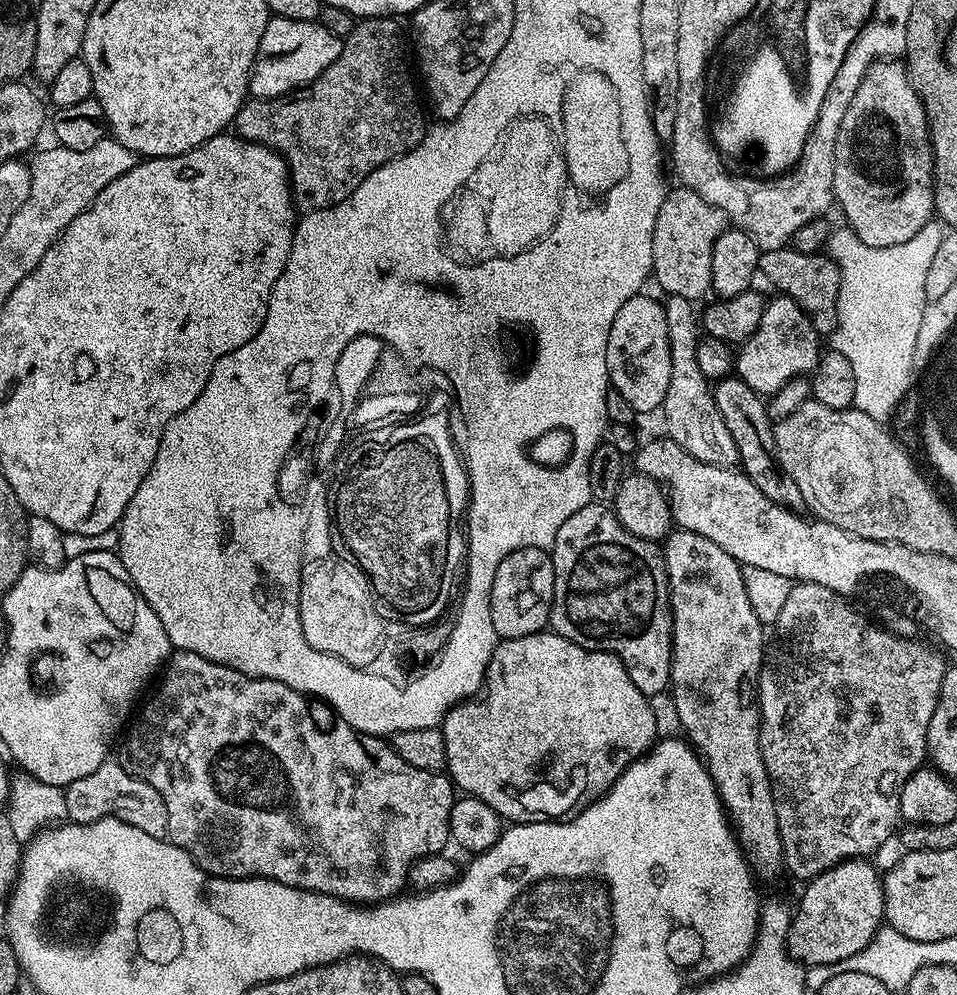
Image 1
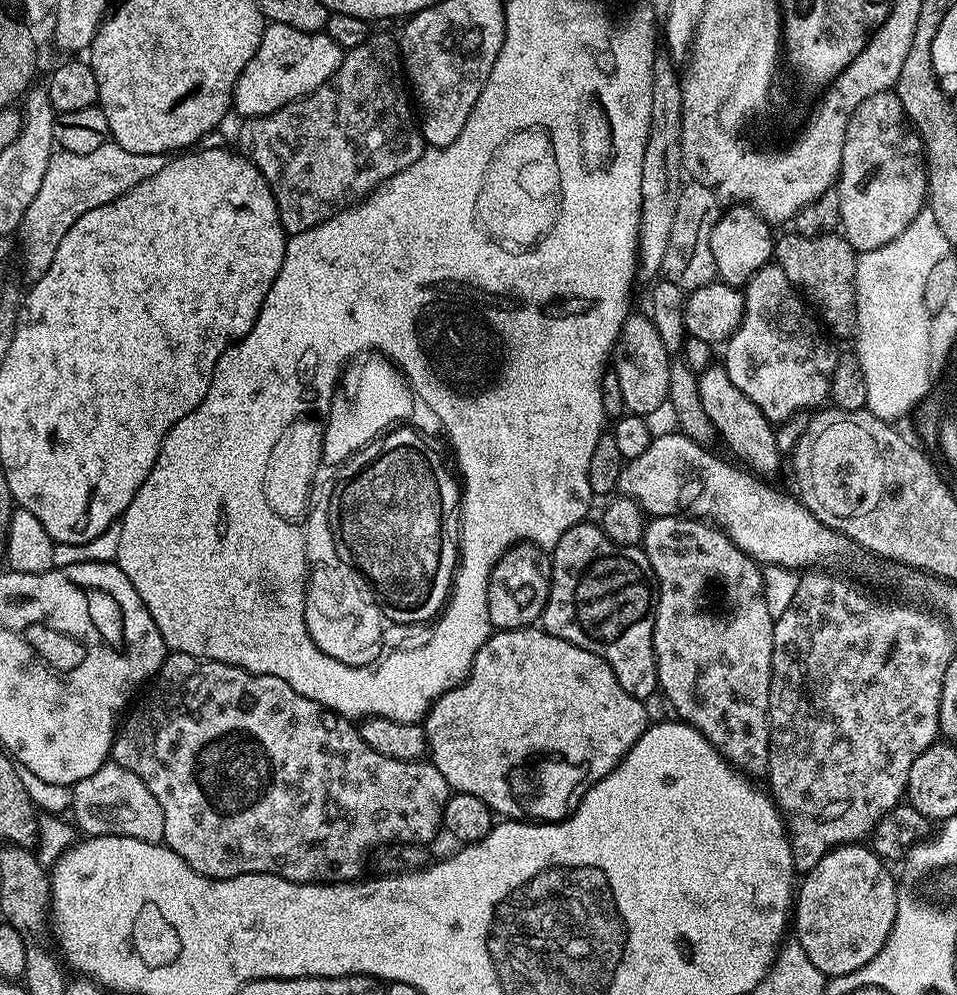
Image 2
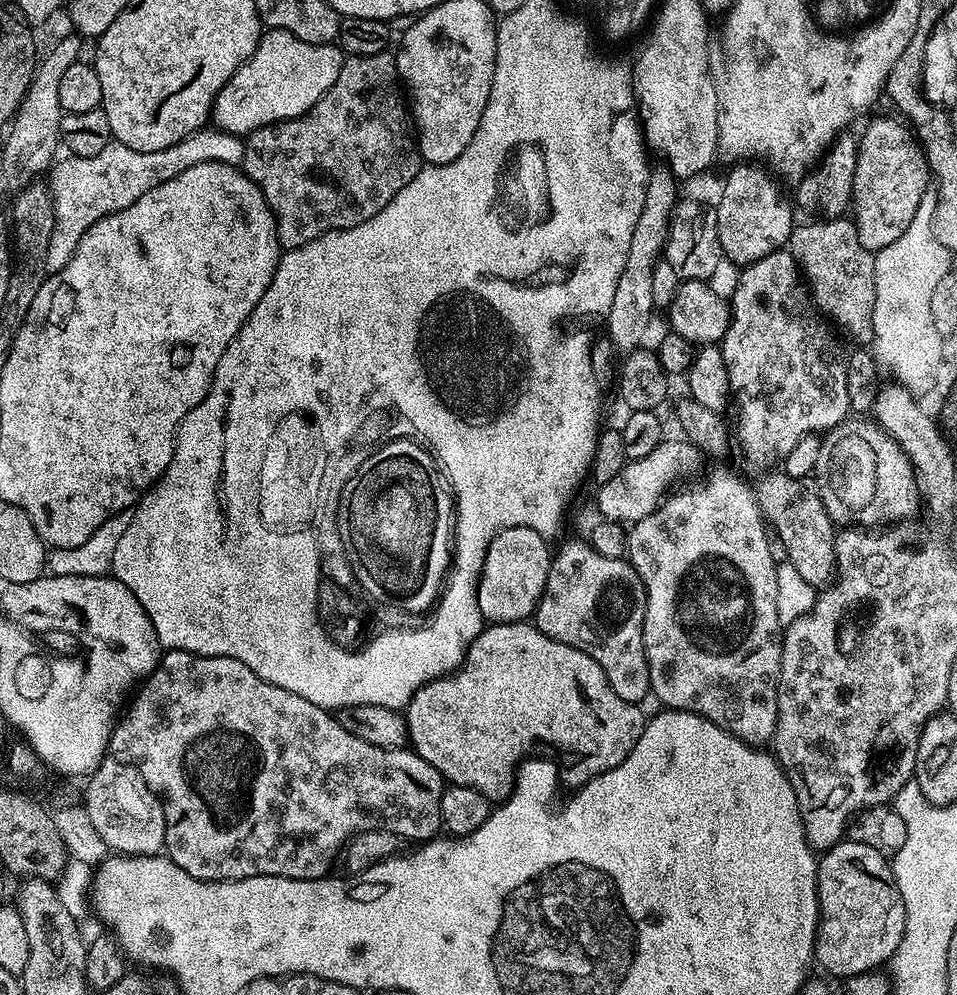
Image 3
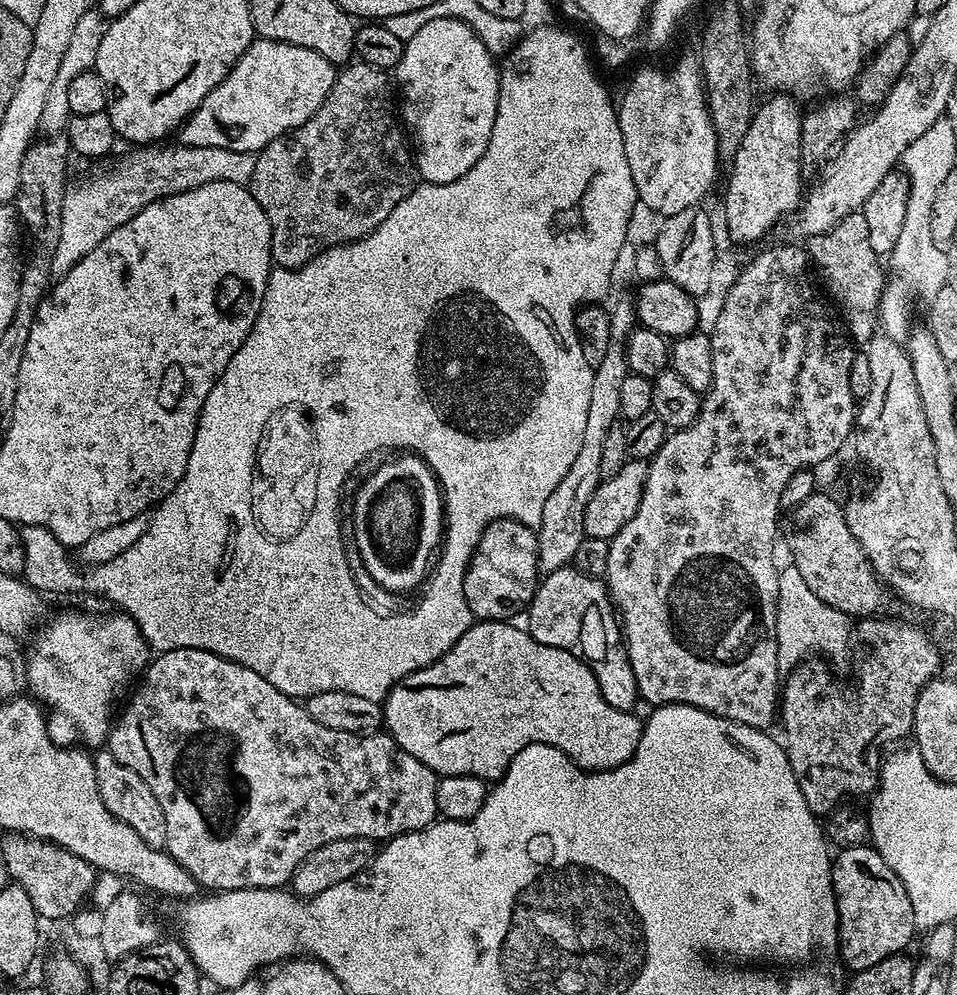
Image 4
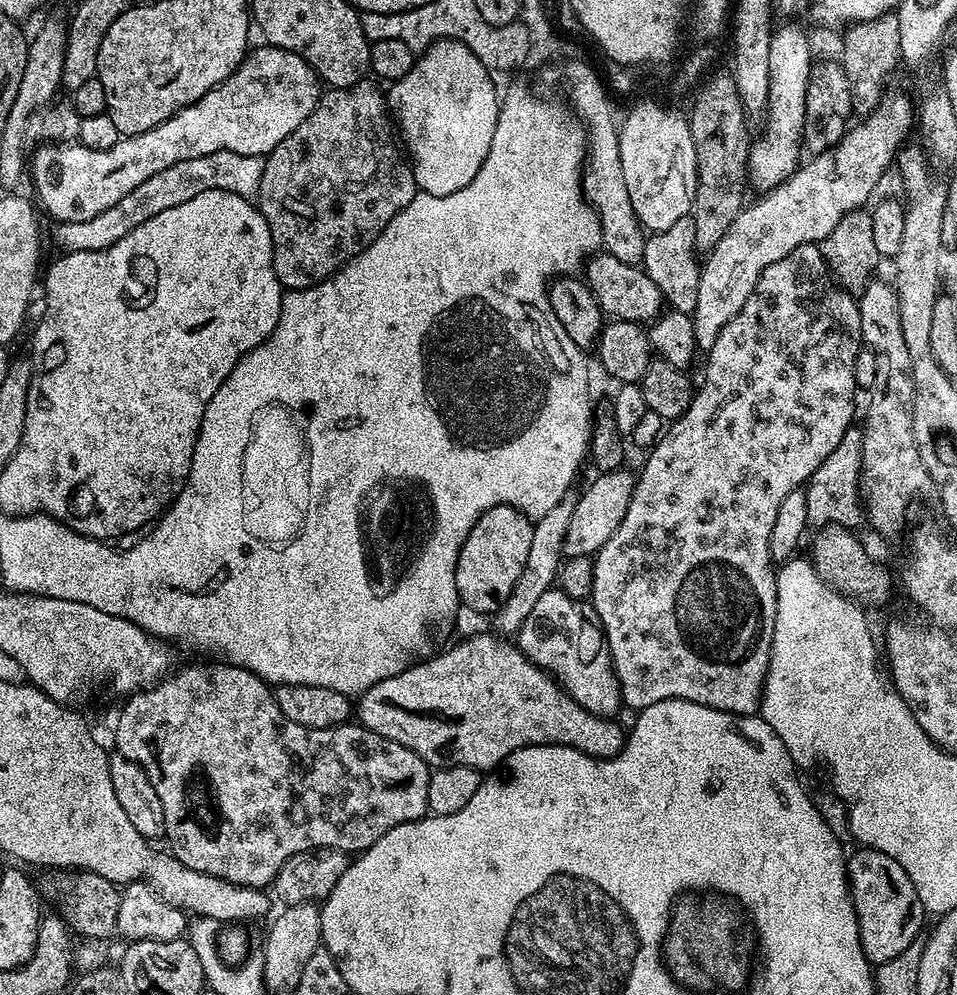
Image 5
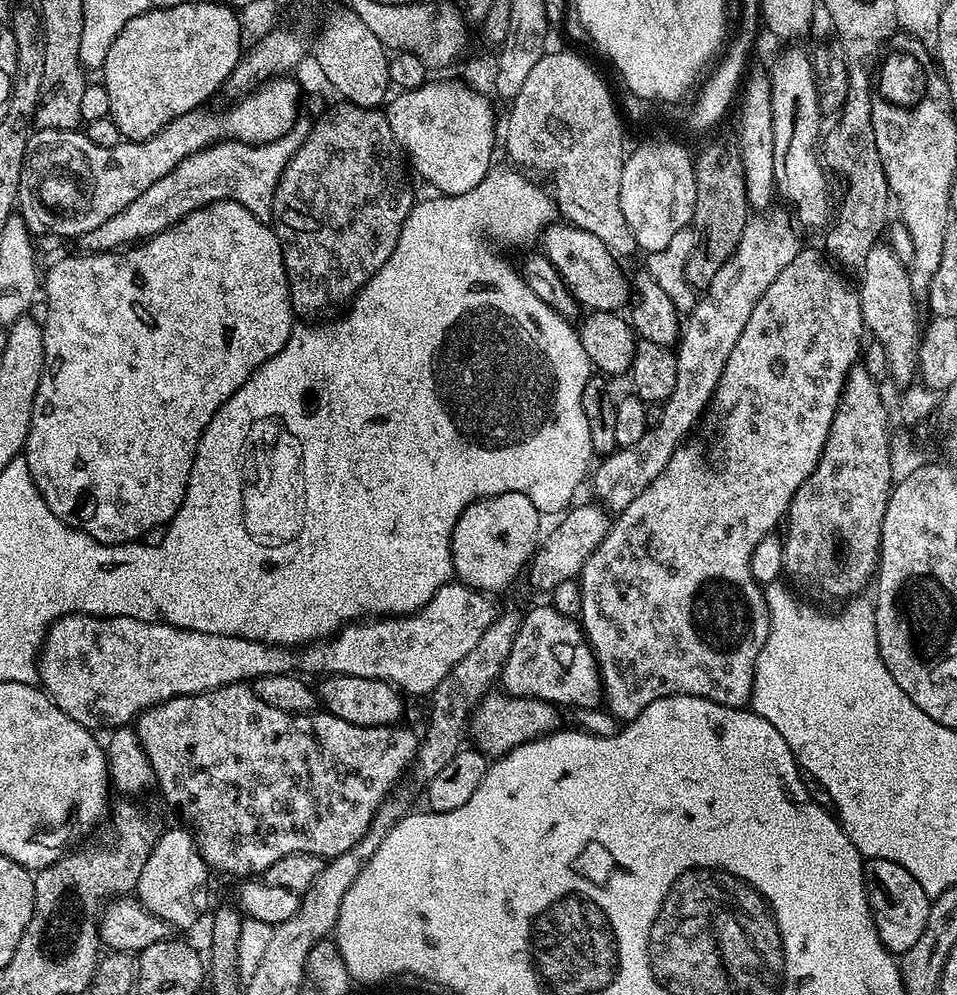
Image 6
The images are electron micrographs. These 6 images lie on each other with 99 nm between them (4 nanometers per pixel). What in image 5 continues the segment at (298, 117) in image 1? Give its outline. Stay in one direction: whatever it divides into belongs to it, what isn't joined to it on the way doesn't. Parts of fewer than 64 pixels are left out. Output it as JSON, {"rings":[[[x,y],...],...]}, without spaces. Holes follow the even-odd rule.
{"rings":[[[365,78],[349,88],[325,91],[310,118],[306,118],[298,130],[290,130],[290,134],[263,157],[258,207],[270,226],[274,274],[281,289],[309,288],[335,276],[342,265],[366,250],[366,246],[382,234],[394,214],[416,197],[418,189],[412,165],[395,139],[385,89]]]}

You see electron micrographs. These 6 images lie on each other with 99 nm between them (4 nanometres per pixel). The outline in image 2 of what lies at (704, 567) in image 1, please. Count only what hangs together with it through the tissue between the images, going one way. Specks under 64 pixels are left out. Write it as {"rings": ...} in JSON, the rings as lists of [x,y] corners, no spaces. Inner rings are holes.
{"rings":[[[657,516],[649,519],[644,526],[642,547],[646,558],[650,558],[650,566],[654,570],[658,585],[656,617],[654,618],[654,654],[656,655],[656,669],[660,683],[659,691],[670,705],[671,711],[683,723],[699,730],[736,771],[753,778],[763,777],[768,771],[768,703],[770,702],[770,682],[772,681],[772,651],[774,650],[772,626],[774,617],[772,608],[766,606],[761,565],[750,559],[738,546],[734,546],[731,538],[719,527],[695,518]]]}

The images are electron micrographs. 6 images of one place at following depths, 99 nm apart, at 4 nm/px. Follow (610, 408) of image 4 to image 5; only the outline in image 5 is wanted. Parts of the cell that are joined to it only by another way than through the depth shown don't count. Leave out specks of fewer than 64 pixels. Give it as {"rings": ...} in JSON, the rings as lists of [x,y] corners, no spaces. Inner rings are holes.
{"rings":[[[575,495],[563,496],[558,506],[554,506],[554,510],[550,510],[541,520],[533,523],[534,538],[530,542],[530,554],[526,558],[526,566],[522,566],[522,575],[518,577],[518,582],[514,582],[514,590],[510,590],[510,598],[506,598],[504,605],[491,617],[493,624],[491,627],[497,633],[519,633],[530,610],[534,610],[535,604],[538,603],[538,598],[542,598],[542,594],[546,594],[549,588],[557,583],[560,566],[565,559],[566,530],[570,530],[570,518],[574,515],[575,505]]]}

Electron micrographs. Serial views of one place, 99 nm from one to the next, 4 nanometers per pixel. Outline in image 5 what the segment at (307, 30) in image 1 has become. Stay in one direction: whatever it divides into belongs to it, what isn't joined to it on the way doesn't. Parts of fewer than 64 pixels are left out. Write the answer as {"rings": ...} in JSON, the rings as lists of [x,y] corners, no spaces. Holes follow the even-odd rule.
{"rings":[[[265,46],[252,48],[244,57],[244,61],[228,75],[218,86],[214,86],[205,96],[198,98],[190,106],[178,110],[166,122],[154,126],[137,136],[125,136],[110,150],[90,150],[79,142],[49,142],[39,145],[30,156],[30,180],[36,191],[35,199],[39,207],[53,216],[53,221],[62,224],[86,222],[90,218],[98,218],[106,210],[110,210],[130,190],[136,190],[146,178],[160,174],[174,162],[186,162],[190,158],[202,158],[215,152],[233,152],[247,156],[268,155],[290,134],[290,130],[298,130],[306,118],[316,109],[322,95],[322,81],[316,71],[296,52],[285,48]]]}

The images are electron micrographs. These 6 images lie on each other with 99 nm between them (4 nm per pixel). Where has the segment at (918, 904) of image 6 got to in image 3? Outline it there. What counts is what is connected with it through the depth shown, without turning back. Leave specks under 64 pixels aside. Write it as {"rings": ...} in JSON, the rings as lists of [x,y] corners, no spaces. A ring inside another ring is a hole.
{"rings":[[[844,838],[819,857],[816,877],[820,925],[815,963],[835,978],[857,976],[887,965],[906,930],[906,906],[898,894],[889,857],[874,846]]]}

